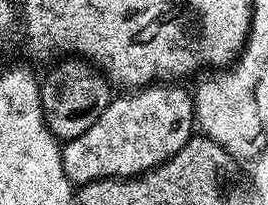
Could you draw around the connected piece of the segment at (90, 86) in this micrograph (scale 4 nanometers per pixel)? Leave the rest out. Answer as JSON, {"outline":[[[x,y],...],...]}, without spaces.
{"outline":[[[66,56],[61,59],[40,82],[40,96],[42,97],[42,111],[46,126],[58,139],[65,144],[76,140],[96,124],[100,112],[108,108],[112,97],[112,87],[106,80],[105,74],[97,66],[86,61],[81,56]]]}

